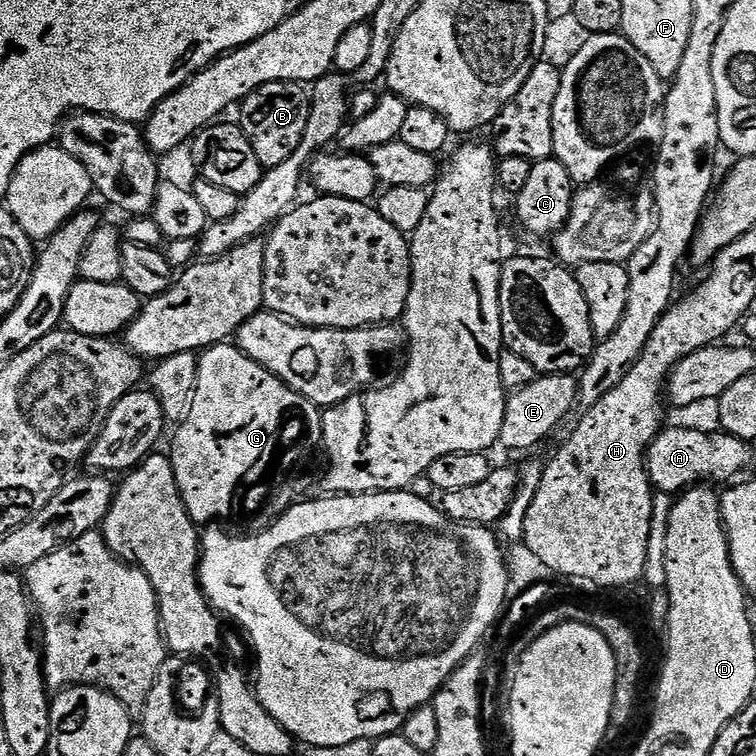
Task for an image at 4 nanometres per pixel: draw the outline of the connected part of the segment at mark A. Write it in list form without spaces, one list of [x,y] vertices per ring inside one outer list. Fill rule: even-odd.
[[[671,426],[665,427],[661,432],[654,438],[654,442],[651,446],[648,447],[648,451],[646,453],[646,463],[648,465],[648,479],[652,481],[652,487],[655,489],[657,493],[671,493],[671,494],[680,494],[685,490],[693,487],[703,485],[705,482],[712,482],[708,480],[716,479],[716,480],[728,480],[731,481],[733,477],[732,475],[735,472],[740,472],[743,468],[748,468],[752,464],[752,448],[753,445],[746,440],[739,440],[738,438],[734,438],[733,436],[729,436],[727,432],[723,430],[715,430],[716,432],[703,432],[700,428],[671,428]]]

